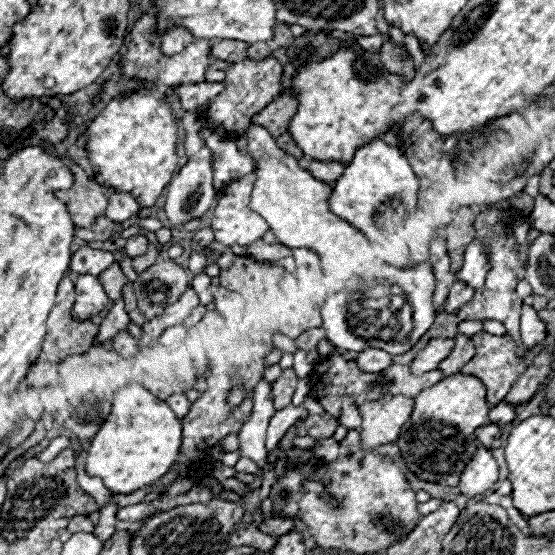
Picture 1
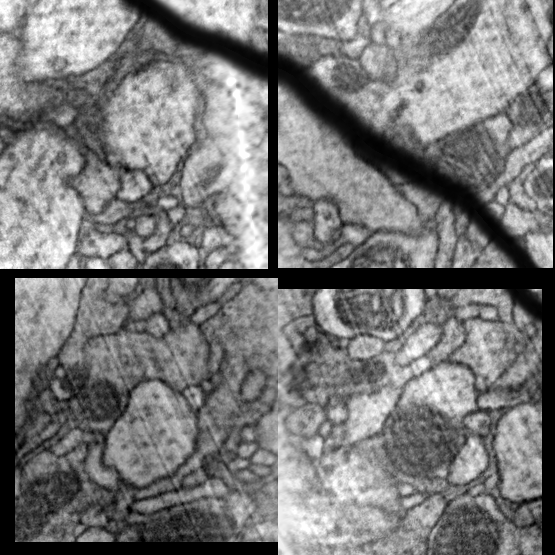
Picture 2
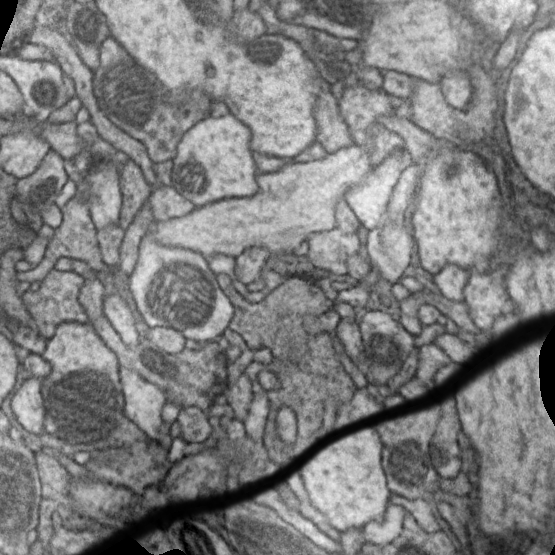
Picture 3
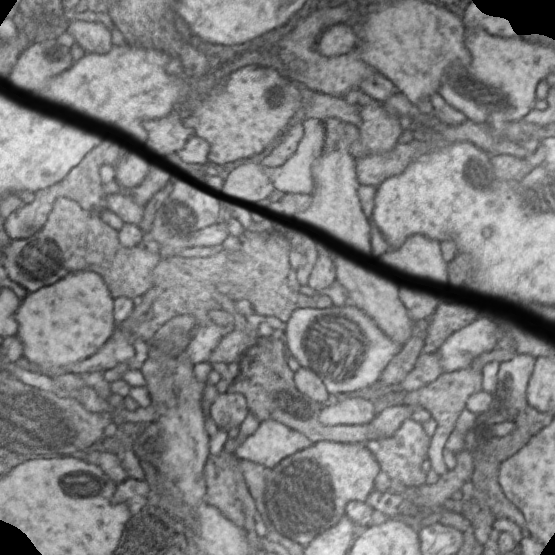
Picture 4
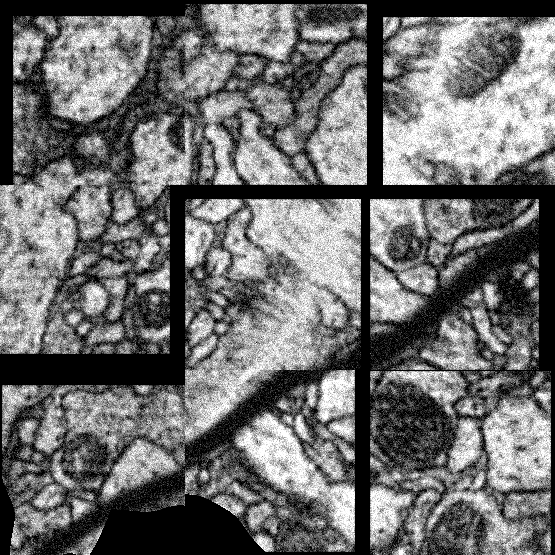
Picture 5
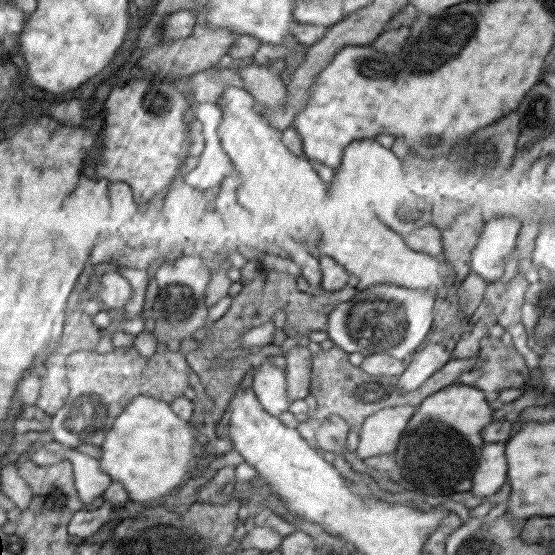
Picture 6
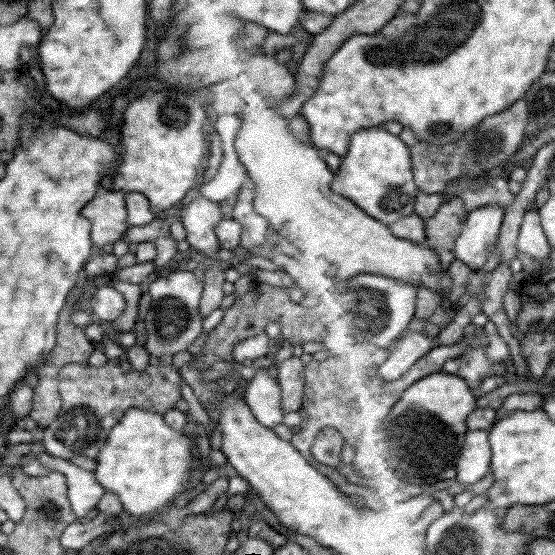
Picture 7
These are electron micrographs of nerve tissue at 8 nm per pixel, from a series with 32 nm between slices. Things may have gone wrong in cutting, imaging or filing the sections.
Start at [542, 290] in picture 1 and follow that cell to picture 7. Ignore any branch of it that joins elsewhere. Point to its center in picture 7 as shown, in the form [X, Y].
[532, 239]

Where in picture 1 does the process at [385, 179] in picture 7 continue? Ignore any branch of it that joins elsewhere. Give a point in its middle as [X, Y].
[379, 175]

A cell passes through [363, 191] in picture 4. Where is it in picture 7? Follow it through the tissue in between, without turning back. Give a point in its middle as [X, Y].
[301, 128]

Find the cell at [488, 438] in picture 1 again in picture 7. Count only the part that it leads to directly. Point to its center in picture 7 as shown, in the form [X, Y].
[477, 421]

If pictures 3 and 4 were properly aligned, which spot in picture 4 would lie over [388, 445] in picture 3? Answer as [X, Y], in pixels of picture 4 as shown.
[66, 266]

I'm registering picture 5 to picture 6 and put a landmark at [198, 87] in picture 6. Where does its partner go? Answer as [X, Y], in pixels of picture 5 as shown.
[209, 108]

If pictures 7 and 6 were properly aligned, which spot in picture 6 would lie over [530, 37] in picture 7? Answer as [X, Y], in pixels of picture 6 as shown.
[523, 49]

